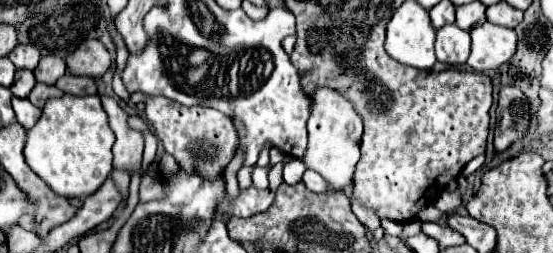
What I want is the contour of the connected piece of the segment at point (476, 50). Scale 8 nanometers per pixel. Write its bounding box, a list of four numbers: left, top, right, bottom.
[467,22,517,72]

